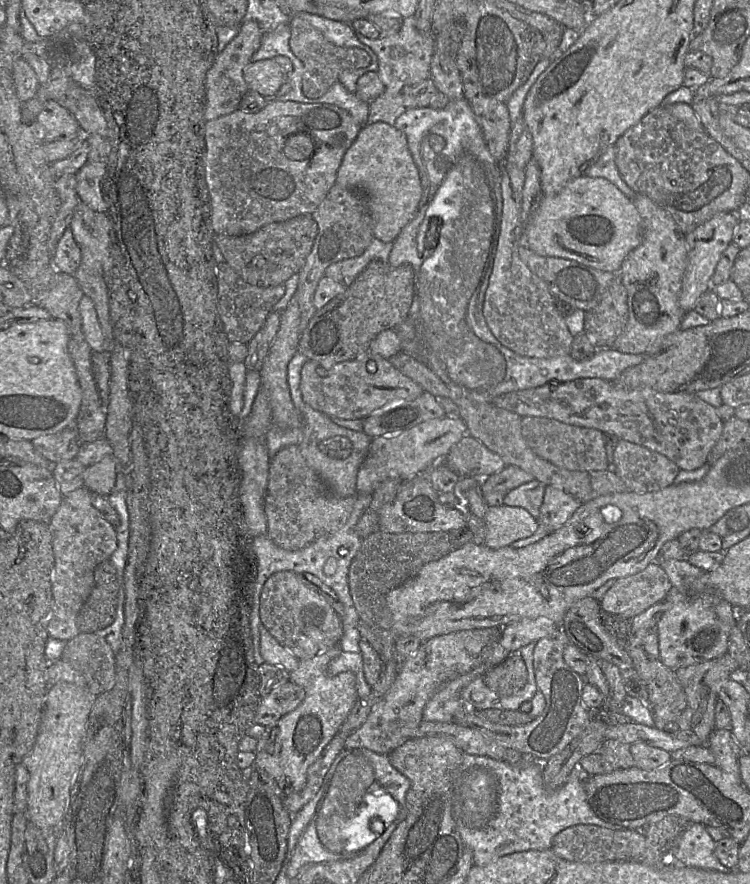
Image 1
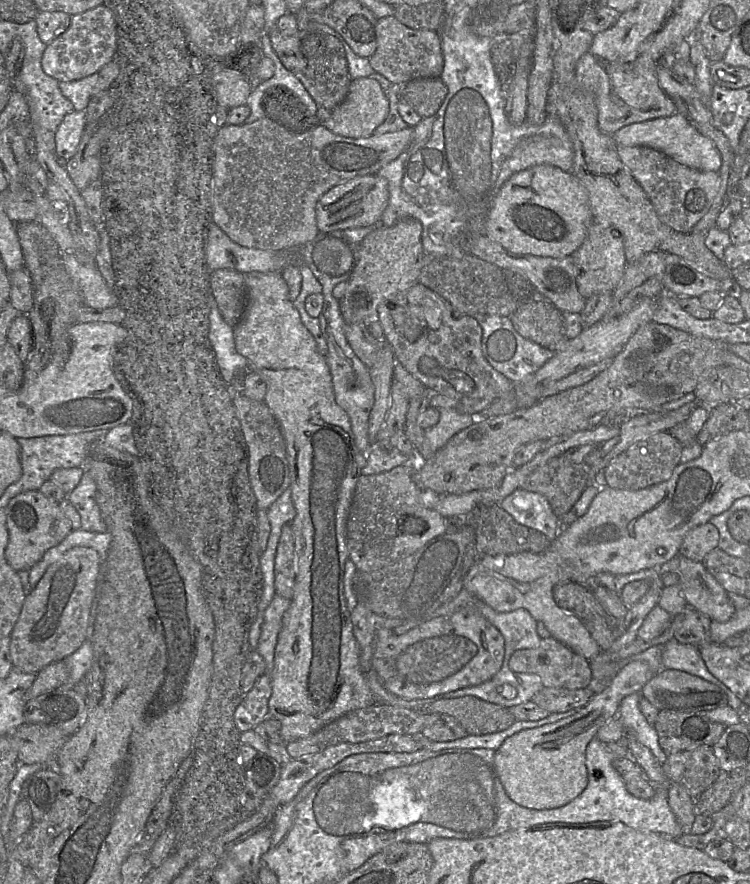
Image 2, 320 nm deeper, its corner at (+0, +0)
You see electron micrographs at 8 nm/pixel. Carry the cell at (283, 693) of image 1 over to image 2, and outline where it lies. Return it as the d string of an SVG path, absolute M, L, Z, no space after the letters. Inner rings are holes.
M264 674L243 698L234 712L234 721L241 733L253 730L266 716L270 716L268 701L271 691L270 675Z

